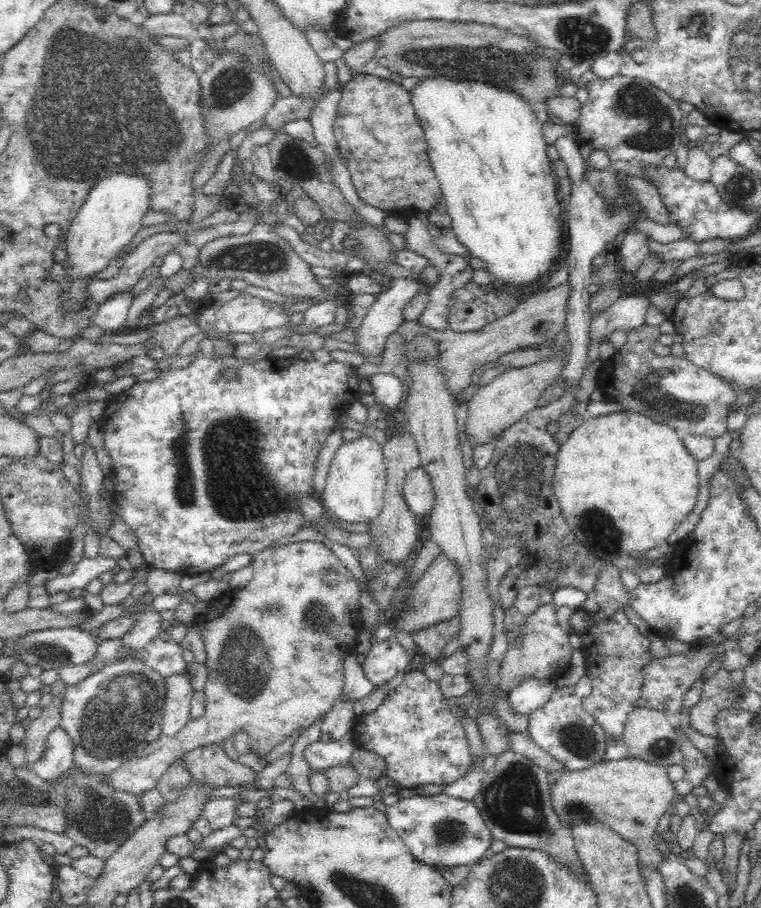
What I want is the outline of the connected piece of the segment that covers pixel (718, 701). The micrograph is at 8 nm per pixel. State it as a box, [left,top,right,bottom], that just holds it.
[689,668,744,738]

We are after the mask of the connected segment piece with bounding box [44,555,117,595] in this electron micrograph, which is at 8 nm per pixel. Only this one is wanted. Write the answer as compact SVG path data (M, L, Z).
M96 555L96 558L84 557L78 564L75 564L74 571L71 574L59 574L53 580L47 580L44 584L45 589L50 595L69 591L76 593L81 589L85 589L88 582L98 579L102 572L115 571L116 569L117 560L112 559L112 556Z

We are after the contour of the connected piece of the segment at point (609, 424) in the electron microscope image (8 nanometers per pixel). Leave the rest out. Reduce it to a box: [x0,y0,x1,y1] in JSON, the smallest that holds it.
[553,410,698,562]

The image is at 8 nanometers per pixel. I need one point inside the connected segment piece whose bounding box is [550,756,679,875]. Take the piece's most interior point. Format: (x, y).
(629, 796)

